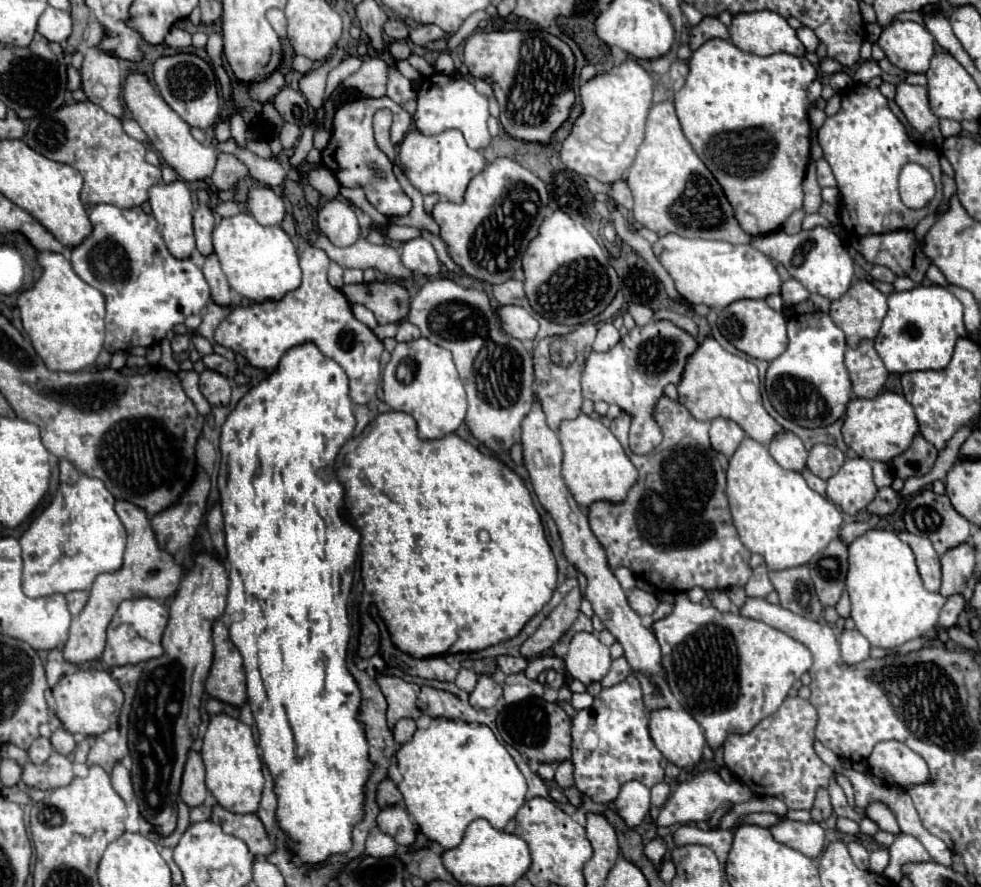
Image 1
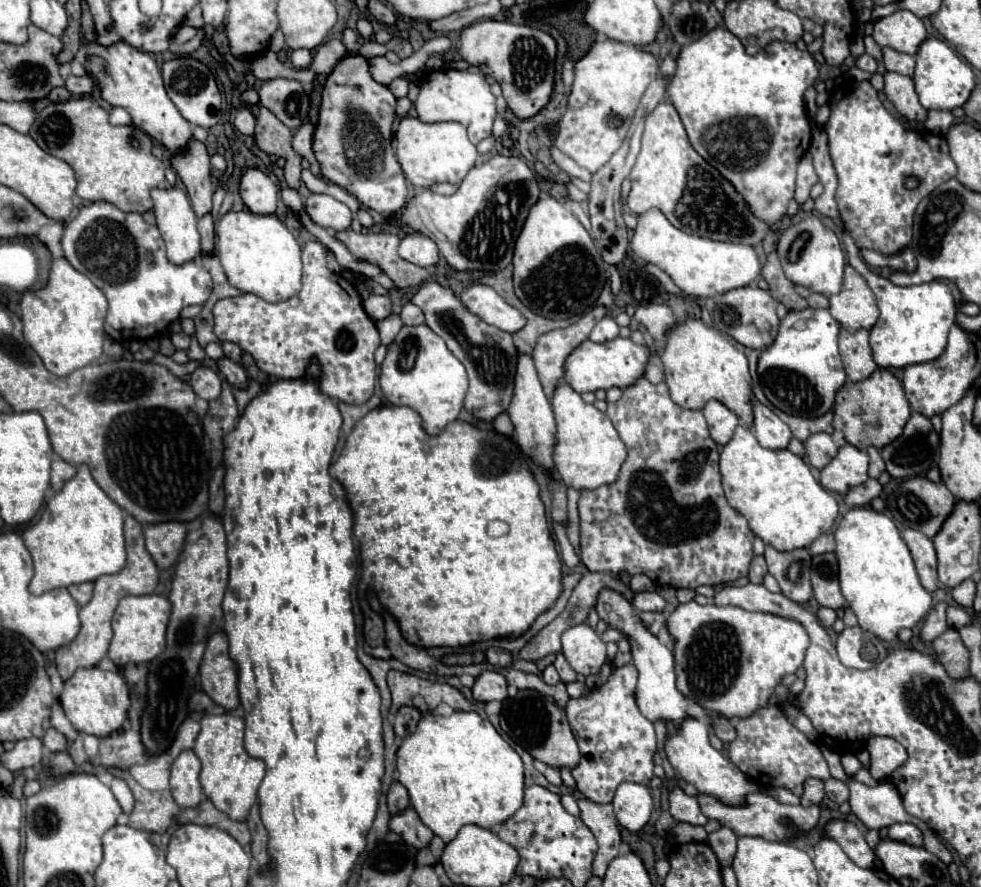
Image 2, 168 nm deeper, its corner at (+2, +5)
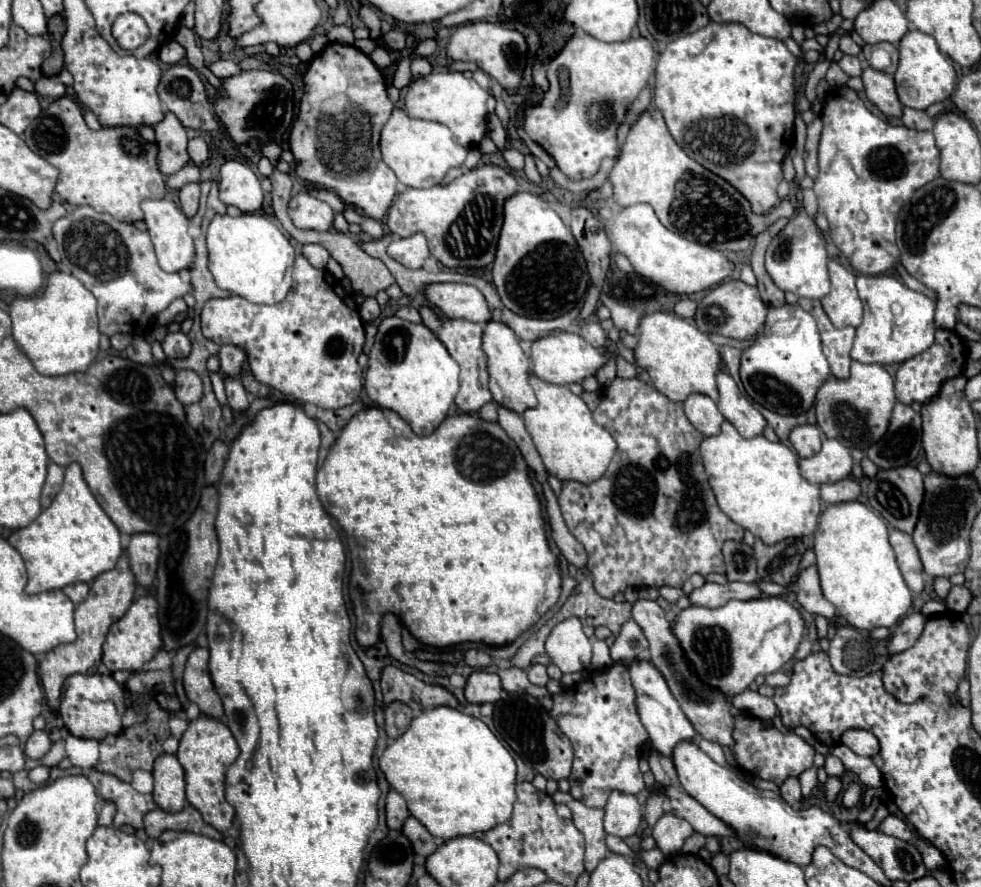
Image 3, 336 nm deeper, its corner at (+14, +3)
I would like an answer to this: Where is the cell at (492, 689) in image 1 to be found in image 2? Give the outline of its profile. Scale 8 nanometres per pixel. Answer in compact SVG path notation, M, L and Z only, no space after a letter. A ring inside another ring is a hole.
M484 671L480 677L476 677L476 683L472 687L472 695L476 701L504 701L506 699L508 683L506 679L496 671Z

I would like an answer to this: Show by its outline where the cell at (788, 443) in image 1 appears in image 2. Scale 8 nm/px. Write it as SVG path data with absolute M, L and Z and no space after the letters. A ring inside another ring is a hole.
M752 401L752 415L754 415L752 431L762 447L768 447L768 449L786 449L788 447L792 439L790 427L774 411L770 411L760 401Z

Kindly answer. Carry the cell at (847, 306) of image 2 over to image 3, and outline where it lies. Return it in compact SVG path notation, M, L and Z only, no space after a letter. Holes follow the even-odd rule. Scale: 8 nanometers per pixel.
M838 261L828 263L832 291L822 299L822 307L834 327L858 327L862 323L862 301L854 287L854 273Z

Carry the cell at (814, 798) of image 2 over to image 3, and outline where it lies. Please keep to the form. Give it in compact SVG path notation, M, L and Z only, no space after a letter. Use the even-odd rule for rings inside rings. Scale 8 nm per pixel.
M790 777L788 781L784 781L780 787L780 795L788 805L796 805L802 797L800 795L800 781L796 777Z

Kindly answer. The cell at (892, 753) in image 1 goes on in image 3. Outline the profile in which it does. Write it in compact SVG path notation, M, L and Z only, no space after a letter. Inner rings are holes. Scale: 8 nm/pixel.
M854 729L844 733L842 743L848 745L856 755L864 755L864 757L874 757L880 751L878 739L866 729Z

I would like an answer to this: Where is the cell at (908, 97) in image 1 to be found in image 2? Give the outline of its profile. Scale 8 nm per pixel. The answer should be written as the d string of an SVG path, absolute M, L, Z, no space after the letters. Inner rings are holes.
M898 73L884 75L884 95L892 101L896 111L910 121L924 121L928 111L920 105L914 81Z

